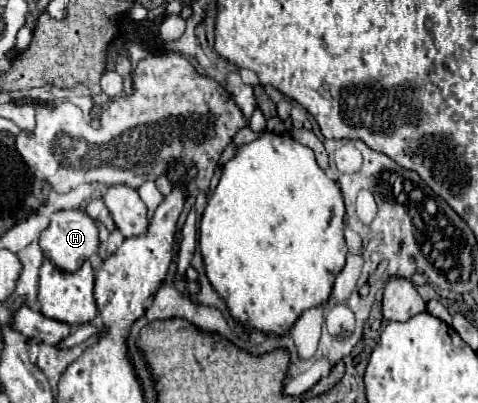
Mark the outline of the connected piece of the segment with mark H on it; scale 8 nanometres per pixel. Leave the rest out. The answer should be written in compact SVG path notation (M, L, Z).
M60 210L50 216L48 228L40 234L40 248L44 250L44 256L50 258L60 270L74 272L78 270L84 260L98 254L98 228L96 222L84 212L84 210Z

